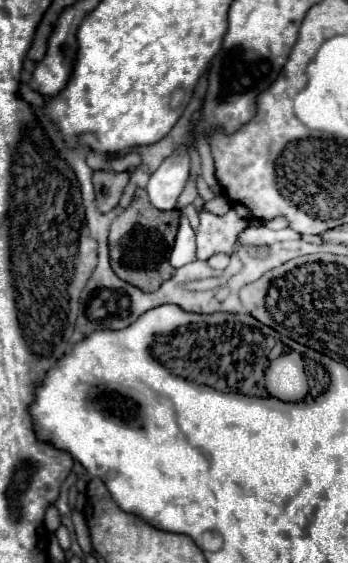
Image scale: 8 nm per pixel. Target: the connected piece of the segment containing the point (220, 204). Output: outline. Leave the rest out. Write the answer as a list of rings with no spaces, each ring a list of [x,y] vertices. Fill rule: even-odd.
[[[217,195],[213,201],[205,203],[205,211],[215,213],[215,215],[225,215],[229,209],[231,209],[231,203],[225,195]]]

